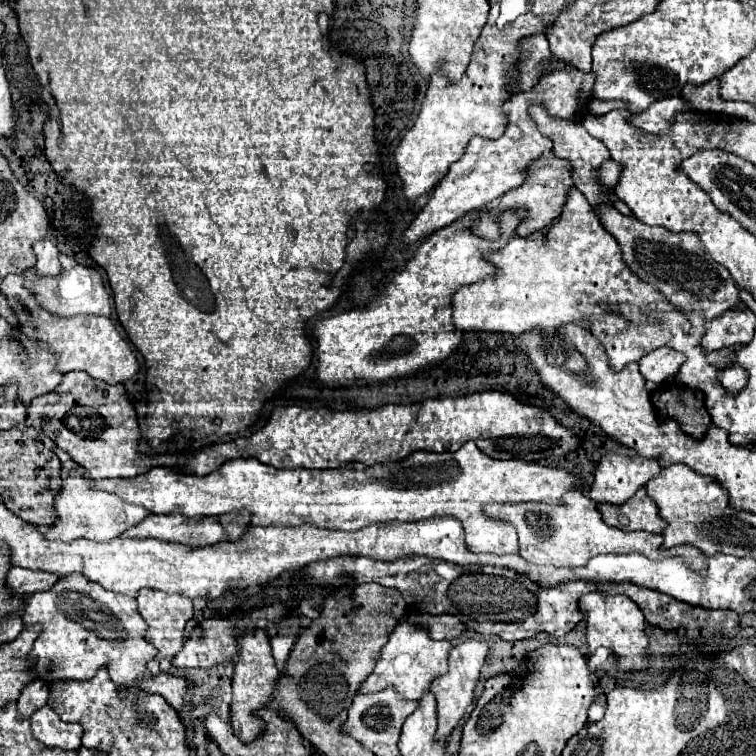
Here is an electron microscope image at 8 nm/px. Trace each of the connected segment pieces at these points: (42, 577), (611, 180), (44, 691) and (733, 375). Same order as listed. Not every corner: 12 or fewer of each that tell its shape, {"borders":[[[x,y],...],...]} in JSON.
{"borders":[[[12,567],[6,587],[14,593],[50,589],[58,575]],[[608,159],[596,169],[600,185],[614,189],[622,165]],[[30,681],[18,697],[18,717],[30,717],[48,701],[48,685]],[[740,367],[722,371],[718,379],[728,391],[738,393],[746,385]]]}

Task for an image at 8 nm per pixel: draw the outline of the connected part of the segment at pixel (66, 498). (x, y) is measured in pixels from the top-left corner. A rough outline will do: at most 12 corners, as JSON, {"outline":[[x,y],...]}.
{"outline":[[72,471],[46,539],[110,541],[150,515]]}

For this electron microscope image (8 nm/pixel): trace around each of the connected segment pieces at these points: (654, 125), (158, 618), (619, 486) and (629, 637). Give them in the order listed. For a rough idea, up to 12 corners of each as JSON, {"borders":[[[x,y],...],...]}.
{"borders":[[[678,97],[656,101],[632,115],[646,133],[666,133],[678,111],[690,107]],[[140,589],[138,611],[146,641],[158,649],[148,673],[182,649],[194,613],[184,595]],[[604,455],[590,499],[626,503],[652,477],[658,459]],[[626,595],[580,599],[588,649],[618,655],[624,671],[646,669],[644,613]]]}

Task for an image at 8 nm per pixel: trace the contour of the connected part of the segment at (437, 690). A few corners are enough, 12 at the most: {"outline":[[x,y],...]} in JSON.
{"outline":[[456,643],[448,673],[430,691],[436,739],[448,737],[472,703],[490,643]]}

